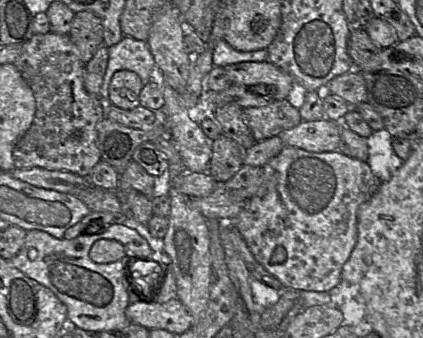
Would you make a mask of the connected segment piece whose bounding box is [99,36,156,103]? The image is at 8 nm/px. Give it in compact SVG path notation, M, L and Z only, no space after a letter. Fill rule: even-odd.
M123 36L120 42L108 47L108 53L108 64L99 96L104 103L110 103L109 85L116 71L133 71L144 83L147 83L154 74L156 64L146 41Z

